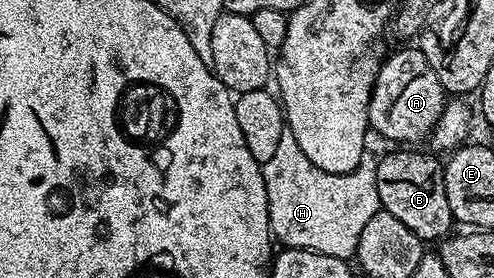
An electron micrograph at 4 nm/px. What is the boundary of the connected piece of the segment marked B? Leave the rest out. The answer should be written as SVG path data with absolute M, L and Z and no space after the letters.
M393 149L390 155L380 156L377 159L377 188L379 189L379 201L381 202L382 208L387 213L391 213L392 216L397 217L399 220L403 221L407 225L407 229L411 229L411 232L417 234L422 241L429 241L429 239L434 239L434 241L440 241L450 234L454 230L455 220L453 214L451 213L451 205L447 205L447 189L445 188L445 168L443 166L442 160L438 158L436 154L428 153L429 155L424 155L423 152L417 151L421 149Z

